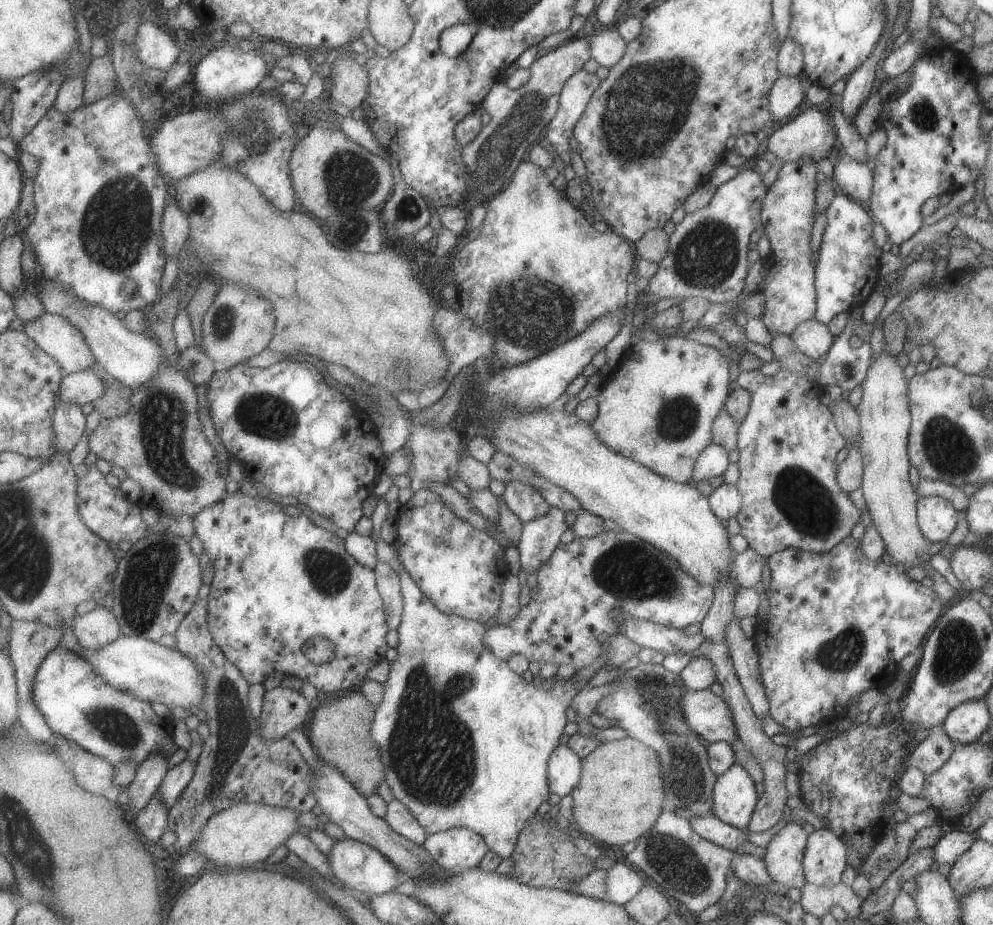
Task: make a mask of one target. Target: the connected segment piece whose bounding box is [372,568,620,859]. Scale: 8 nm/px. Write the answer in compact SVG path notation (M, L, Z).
M403 568L400 572L400 579L402 584L402 593L404 596L404 613L402 616L402 623L398 628L400 632L400 643L397 648L398 659L391 664L391 671L389 672L389 677L385 681L386 686L386 695L384 701L378 706L378 710L376 711L376 719L374 722L374 728L372 729L372 737L374 741L380 746L382 750L382 759L386 764L386 782L388 786L391 788L393 795L395 798L399 799L411 812L415 815L415 818L418 818L418 821L428 830L429 835L437 834L441 831L448 831L449 829L454 828L463 828L467 827L475 832L478 832L480 835L483 835L483 838L487 841L487 844L491 851L496 852L499 856L502 856L504 859L511 859L513 853L515 852L516 846L518 845L518 840L520 834L522 833L523 828L526 827L527 820L529 820L537 810L539 810L539 806L543 804L543 802L547 802L549 798L551 798L551 787L550 787L550 772L549 772L549 762L551 755L554 753L554 750L558 748L559 744L561 744L561 738L563 738L563 734L565 734L565 728L567 728L567 708L572 706L572 702L575 698L575 695L583 688L583 687L596 687L602 684L610 683L615 677L620 673L620 669L618 667L611 667L609 665L605 665L595 671L595 673L590 677L590 679L582 686L580 689L575 688L575 684L568 681L557 680L557 678L553 679L553 690L547 691L545 688L540 686L537 688L535 684L531 682L527 682L523 676L517 674L511 667L510 662L505 659L500 659L496 654L493 654L491 649L488 649L485 646L484 638L486 635L487 626L484 626L482 622L477 622L474 620L469 620L457 615L451 615L444 613L442 610L439 610L439 607L423 592L420 584L411 576L405 568Z

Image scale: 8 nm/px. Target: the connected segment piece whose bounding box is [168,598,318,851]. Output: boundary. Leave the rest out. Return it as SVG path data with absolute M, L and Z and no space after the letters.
M199 599L175 634L177 649L188 654L206 678L208 693L201 708L207 712L209 719L206 723L211 732L205 740L193 780L170 808L168 825L178 836L174 844L176 851L189 848L214 814L237 803L291 807L300 813L309 812L318 804L314 791L314 766L307 764L301 750L288 737L268 741L261 736L260 721L250 707L251 684L215 642L209 630L209 615L208 599Z

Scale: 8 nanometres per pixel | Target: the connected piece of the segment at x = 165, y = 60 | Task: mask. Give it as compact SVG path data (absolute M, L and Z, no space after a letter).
M143 21L134 38L136 54L149 70L166 71L182 61L183 45L175 39L153 22Z

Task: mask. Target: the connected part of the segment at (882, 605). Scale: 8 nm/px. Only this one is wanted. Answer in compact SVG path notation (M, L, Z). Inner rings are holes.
M850 534L833 546L829 552L815 554L789 547L773 553L766 559L766 563L770 570L770 587L766 592L765 606L761 608L759 622L751 639L758 654L762 685L768 700L768 715L771 716L778 728L782 728L784 732L789 734L798 732L807 726L815 727L826 720L838 721L845 717L847 706L850 704L849 698L854 694L861 694L869 688L883 691L885 686L895 679L896 673L900 670L900 660L923 642L929 628L938 621L945 609L945 604L932 587L923 586L921 583L909 579L906 574L898 574L895 572L894 566L887 566L881 560L867 560L862 553L860 543L855 542ZM829 571L832 572L831 577L827 574Z

